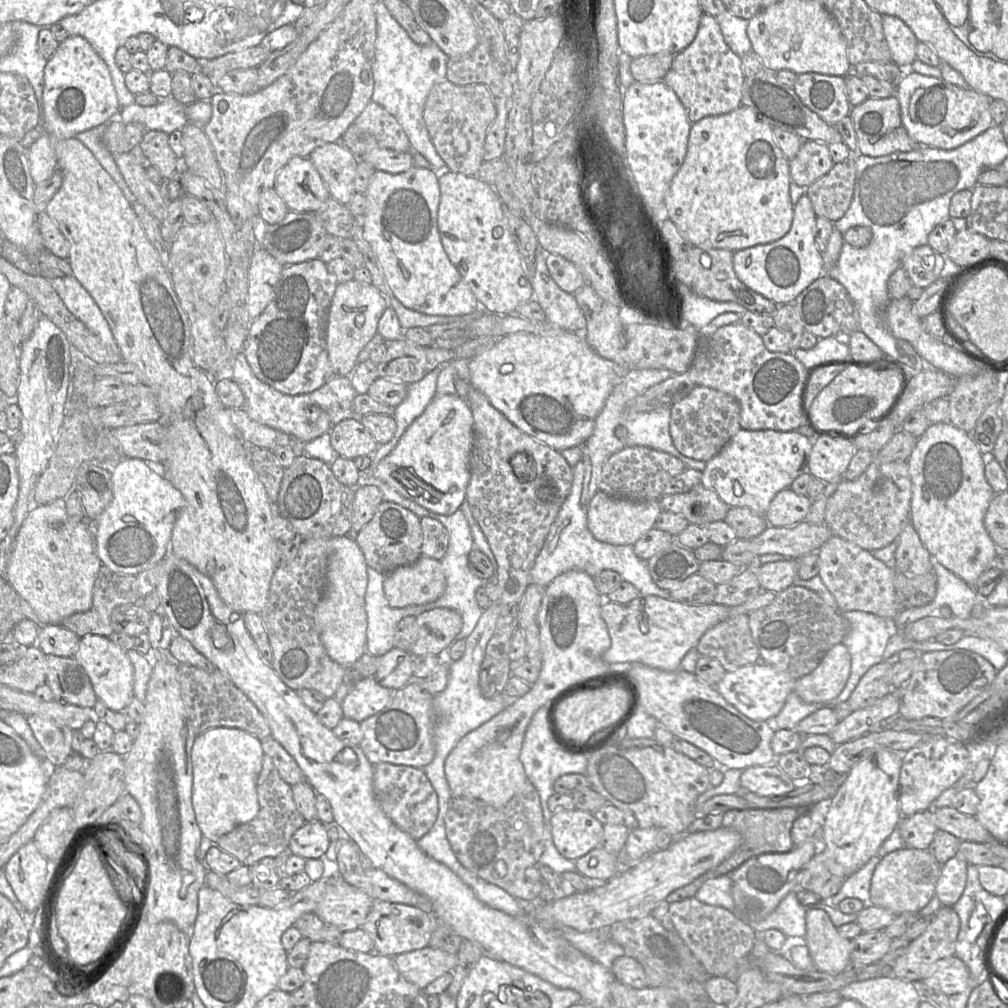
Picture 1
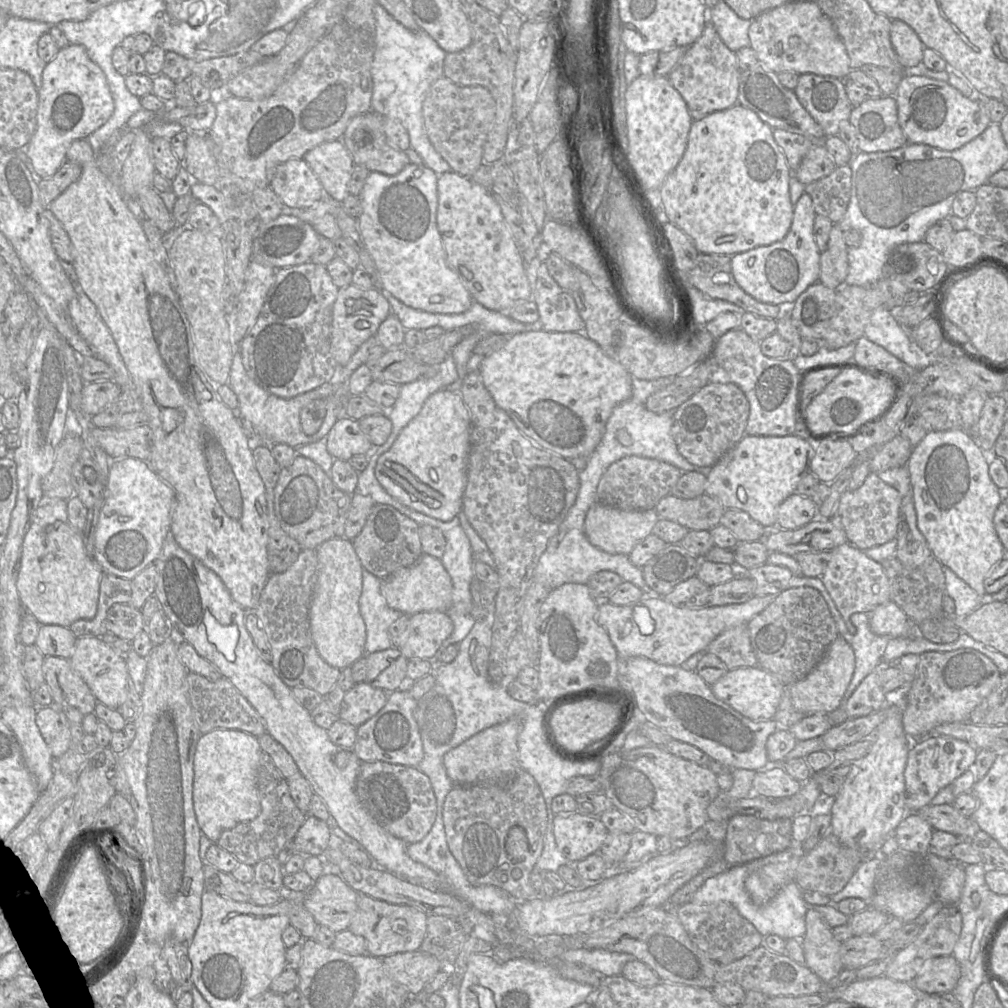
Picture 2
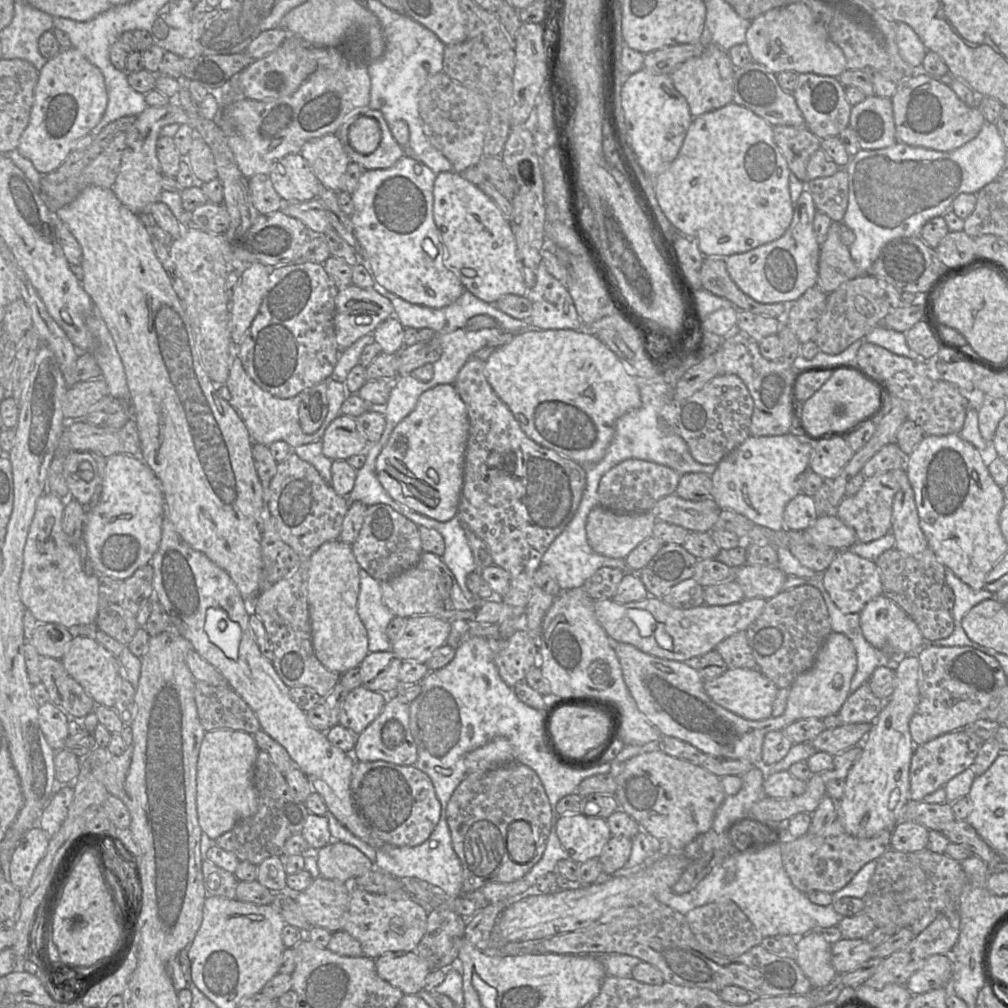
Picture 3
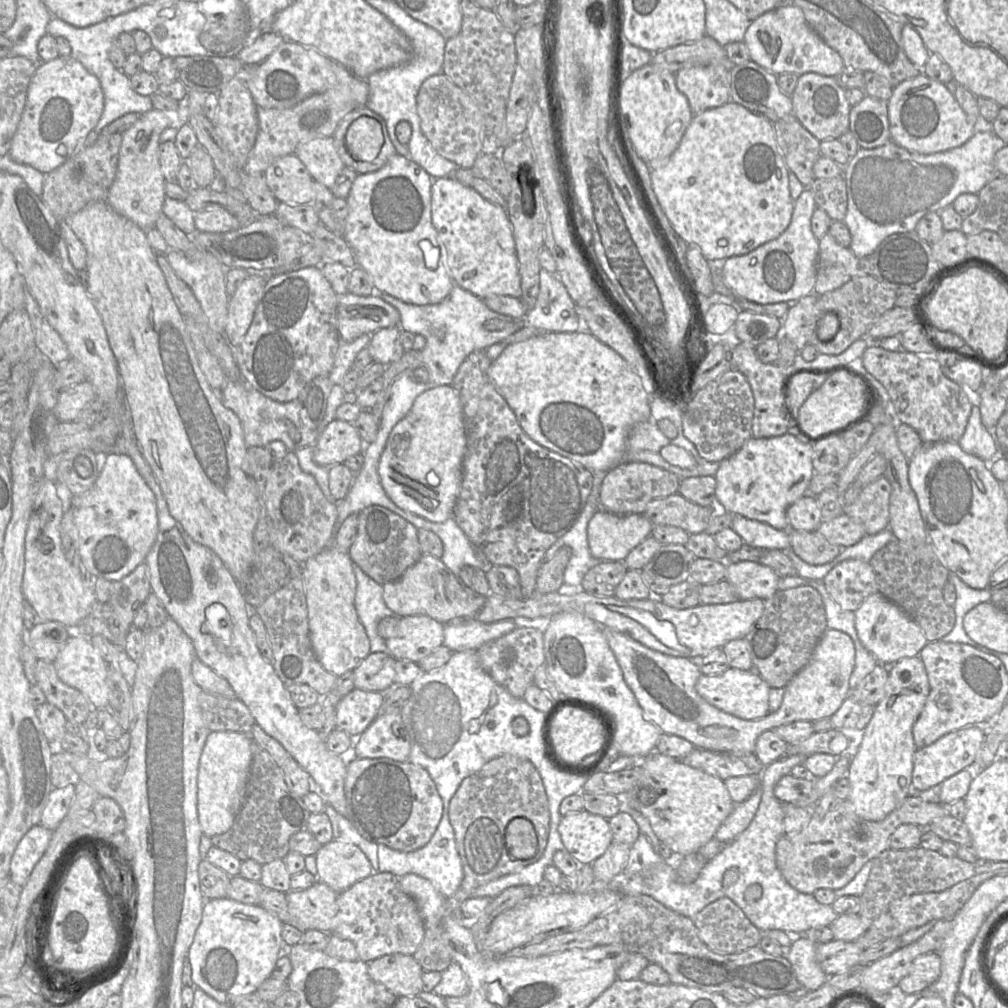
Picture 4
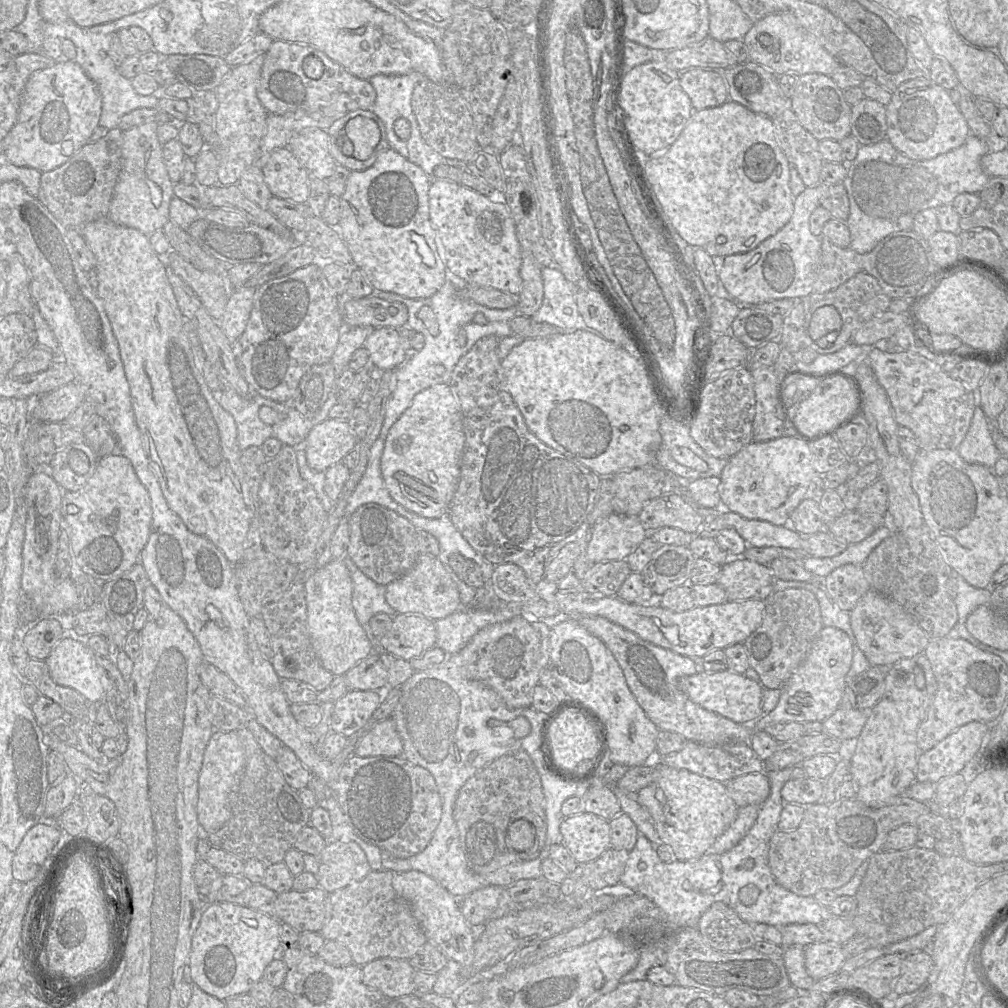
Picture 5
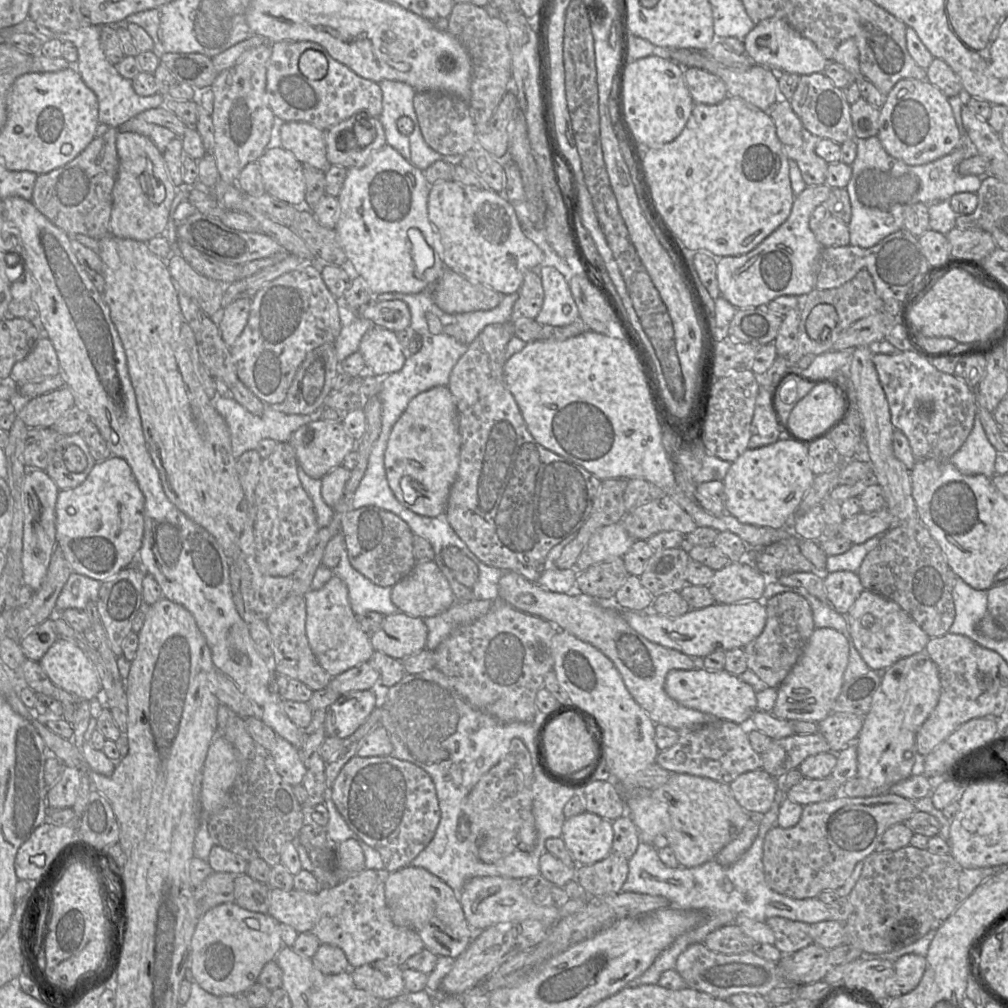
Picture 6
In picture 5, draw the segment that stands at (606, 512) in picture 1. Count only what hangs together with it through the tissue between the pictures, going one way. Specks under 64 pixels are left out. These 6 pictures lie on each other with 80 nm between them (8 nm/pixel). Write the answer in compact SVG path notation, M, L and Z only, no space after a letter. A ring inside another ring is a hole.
M612 513L592 526L586 558L590 564L625 560L647 536L638 516Z

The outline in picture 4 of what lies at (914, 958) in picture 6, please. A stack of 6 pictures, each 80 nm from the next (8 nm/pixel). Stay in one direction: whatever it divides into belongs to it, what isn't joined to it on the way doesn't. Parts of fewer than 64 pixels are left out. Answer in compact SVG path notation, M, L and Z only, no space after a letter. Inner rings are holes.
M931 952L917 957L908 974L898 984L906 995L923 991L940 976L941 958L938 952Z

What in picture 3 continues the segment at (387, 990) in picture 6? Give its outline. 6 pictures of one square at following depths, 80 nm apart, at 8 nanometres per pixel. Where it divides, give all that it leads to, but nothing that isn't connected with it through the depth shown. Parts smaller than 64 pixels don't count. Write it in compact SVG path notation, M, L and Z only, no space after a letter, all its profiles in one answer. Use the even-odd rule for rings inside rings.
M416 951L387 952L375 959L380 978L400 989L404 995L417 995L431 972L429 964Z

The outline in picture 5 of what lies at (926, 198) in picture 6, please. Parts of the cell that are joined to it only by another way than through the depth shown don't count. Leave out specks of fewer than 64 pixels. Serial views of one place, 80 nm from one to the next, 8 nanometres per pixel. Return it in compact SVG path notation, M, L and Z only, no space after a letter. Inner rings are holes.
M969 135L966 141L958 148L951 150L947 153L938 155L937 157L930 159L930 160L914 160L911 159L901 152L899 152L887 139L884 139L876 144L873 145L860 145L858 148L857 156L852 162L847 162L847 169L848 173L846 178L843 181L843 184L846 188L847 195L849 198L849 216L846 221L846 224L850 231L850 249L859 253L859 254L866 254L871 252L875 246L886 236L890 235L891 233L898 232L898 231L910 231L912 228L912 223L914 221L915 216L927 209L934 209L943 205L952 205L954 199L962 193L969 193L969 194L979 194L982 189L984 188L985 184L989 180L989 176L982 170L980 161L981 158L990 152L990 141L986 139L981 139L974 135Z

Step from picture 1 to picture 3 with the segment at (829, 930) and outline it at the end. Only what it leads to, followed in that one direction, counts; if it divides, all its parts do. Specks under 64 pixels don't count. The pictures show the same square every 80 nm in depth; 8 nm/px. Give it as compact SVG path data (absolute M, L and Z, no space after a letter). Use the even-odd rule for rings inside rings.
M812 930L802 935L792 935L797 944L796 963L809 979L813 989L827 986L838 973L831 962L831 947L820 931Z

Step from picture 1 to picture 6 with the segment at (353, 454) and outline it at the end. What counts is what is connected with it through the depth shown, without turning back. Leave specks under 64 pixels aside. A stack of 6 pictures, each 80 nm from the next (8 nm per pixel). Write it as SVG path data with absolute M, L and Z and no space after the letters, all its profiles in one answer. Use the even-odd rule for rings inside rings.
M327 420L301 426L292 434L289 443L295 450L298 465L314 479L322 479L331 470L343 465L345 456L357 447L357 441L346 432L342 423Z

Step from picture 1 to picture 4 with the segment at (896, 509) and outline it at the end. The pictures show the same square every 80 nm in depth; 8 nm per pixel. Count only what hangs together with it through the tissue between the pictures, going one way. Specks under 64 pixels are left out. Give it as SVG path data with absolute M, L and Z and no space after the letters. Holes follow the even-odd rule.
M881 476L863 486L857 499L844 505L843 513L853 520L859 520L866 535L875 535L889 528L889 504L891 484Z

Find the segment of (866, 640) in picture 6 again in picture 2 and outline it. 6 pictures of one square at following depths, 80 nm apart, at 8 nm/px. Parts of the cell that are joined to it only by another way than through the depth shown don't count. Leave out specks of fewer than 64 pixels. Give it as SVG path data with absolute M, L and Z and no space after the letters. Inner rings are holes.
M891 600L878 605L867 614L870 628L877 635L887 635L892 638L922 636L918 634L918 626Z

